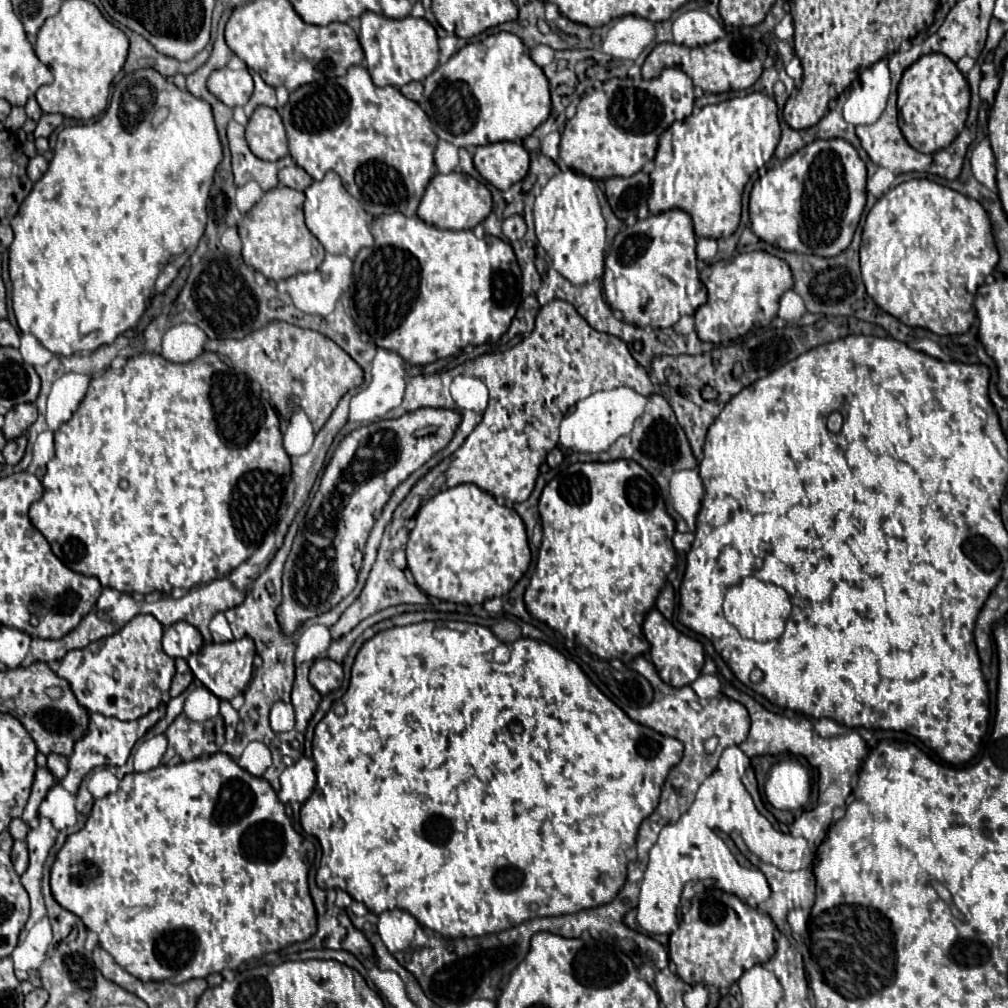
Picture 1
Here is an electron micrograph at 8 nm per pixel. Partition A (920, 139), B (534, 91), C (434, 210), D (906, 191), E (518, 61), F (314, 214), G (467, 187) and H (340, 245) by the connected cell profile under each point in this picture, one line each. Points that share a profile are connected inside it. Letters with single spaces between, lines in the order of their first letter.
A
B E
C G
D
F H

